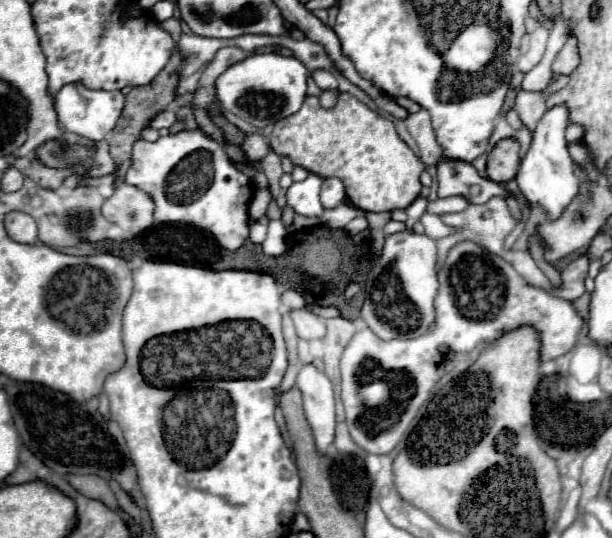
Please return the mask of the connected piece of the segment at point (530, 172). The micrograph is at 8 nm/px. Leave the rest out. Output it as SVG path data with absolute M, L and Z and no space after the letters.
M555 106L555 108L547 110L533 132L531 148L525 154L525 158L521 160L521 166L517 172L517 184L519 184L525 200L531 206L541 208L547 214L547 220L551 220L551 222L563 216L565 208L571 204L571 200L579 192L579 180L573 174L573 160L567 150L565 128L567 128L567 108Z

